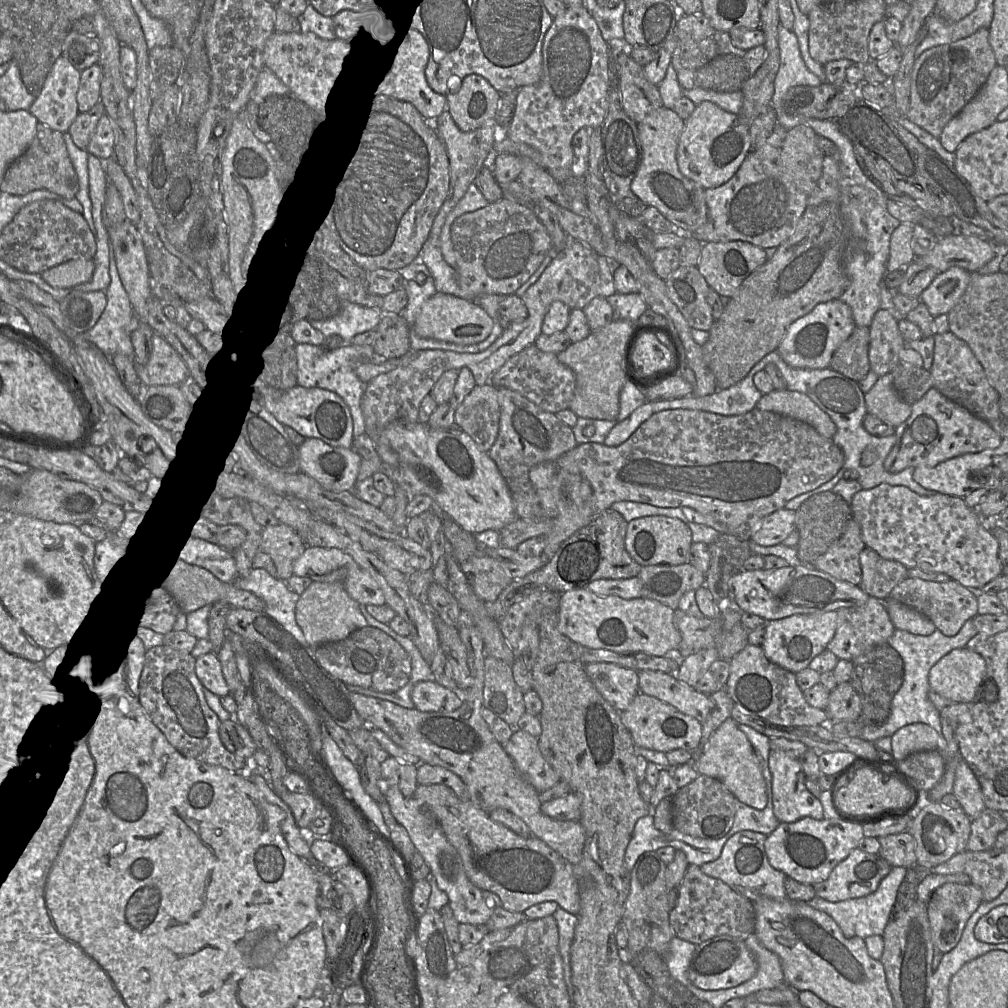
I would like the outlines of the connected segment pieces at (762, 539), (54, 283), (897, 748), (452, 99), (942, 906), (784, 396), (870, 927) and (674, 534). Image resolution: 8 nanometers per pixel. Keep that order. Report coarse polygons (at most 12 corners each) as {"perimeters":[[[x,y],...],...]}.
{"perimeters":[[[785,507],[766,516],[751,540],[783,543],[795,529],[796,512]],[[93,259],[70,260],[43,273],[53,288],[91,280]],[[928,724],[906,725],[892,735],[899,761],[937,750],[937,731]],[[468,75],[446,96],[462,132],[493,124],[501,94]],[[949,882],[927,904],[934,947],[954,949],[982,902],[973,883]],[[774,389],[756,409],[807,423],[828,439],[837,427],[801,392]],[[892,867],[867,896],[809,904],[846,938],[882,936],[908,869]],[[661,515],[629,521],[627,552],[642,567],[687,563],[692,532]]]}

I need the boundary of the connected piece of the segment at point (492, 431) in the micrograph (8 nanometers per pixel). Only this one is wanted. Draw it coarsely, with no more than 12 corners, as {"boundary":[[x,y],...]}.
{"boundary":[[476,385],[455,426],[488,452],[499,432],[498,388]]}

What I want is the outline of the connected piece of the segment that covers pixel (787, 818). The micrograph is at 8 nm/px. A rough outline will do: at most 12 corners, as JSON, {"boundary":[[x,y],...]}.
{"boundary":[[769,752],[779,822],[824,819],[797,758]]}

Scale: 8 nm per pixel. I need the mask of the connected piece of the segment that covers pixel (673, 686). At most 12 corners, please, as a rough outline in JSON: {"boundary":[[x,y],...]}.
{"boundary":[[638,671],[639,692],[703,723],[709,695],[675,674]]}

